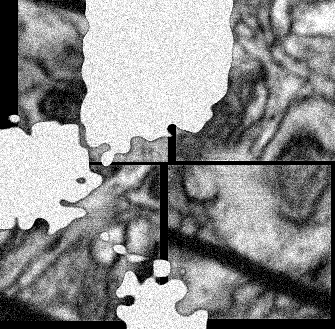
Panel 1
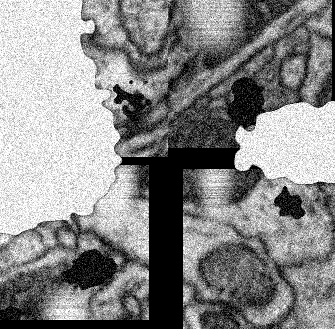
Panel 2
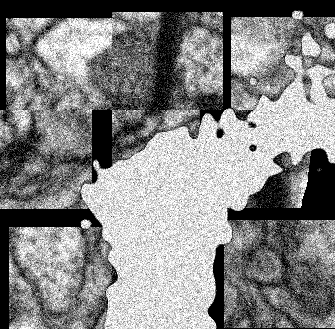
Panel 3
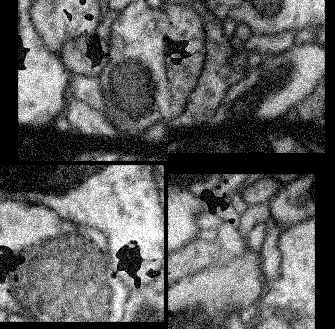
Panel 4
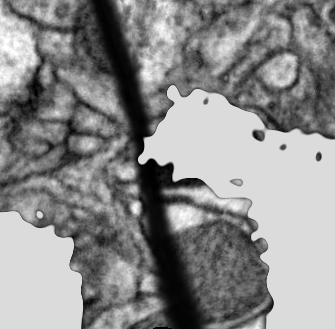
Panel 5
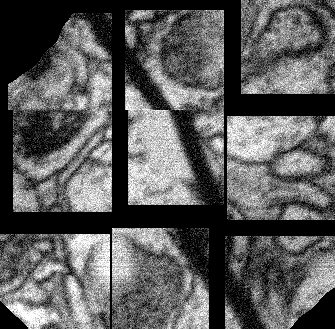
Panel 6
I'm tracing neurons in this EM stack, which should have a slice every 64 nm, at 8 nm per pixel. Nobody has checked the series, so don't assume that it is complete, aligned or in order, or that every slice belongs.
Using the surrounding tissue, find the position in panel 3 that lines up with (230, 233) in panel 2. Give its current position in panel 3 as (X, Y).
(120, 26)

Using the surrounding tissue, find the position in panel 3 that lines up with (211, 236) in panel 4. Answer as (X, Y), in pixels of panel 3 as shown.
(296, 43)

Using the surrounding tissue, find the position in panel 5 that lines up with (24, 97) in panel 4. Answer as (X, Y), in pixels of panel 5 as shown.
(0, 58)

